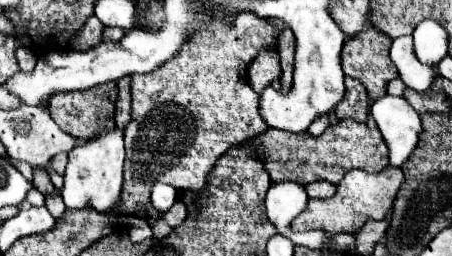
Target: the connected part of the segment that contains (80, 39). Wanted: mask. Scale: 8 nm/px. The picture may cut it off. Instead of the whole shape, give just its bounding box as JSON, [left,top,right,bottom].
[71,16,105,52]

